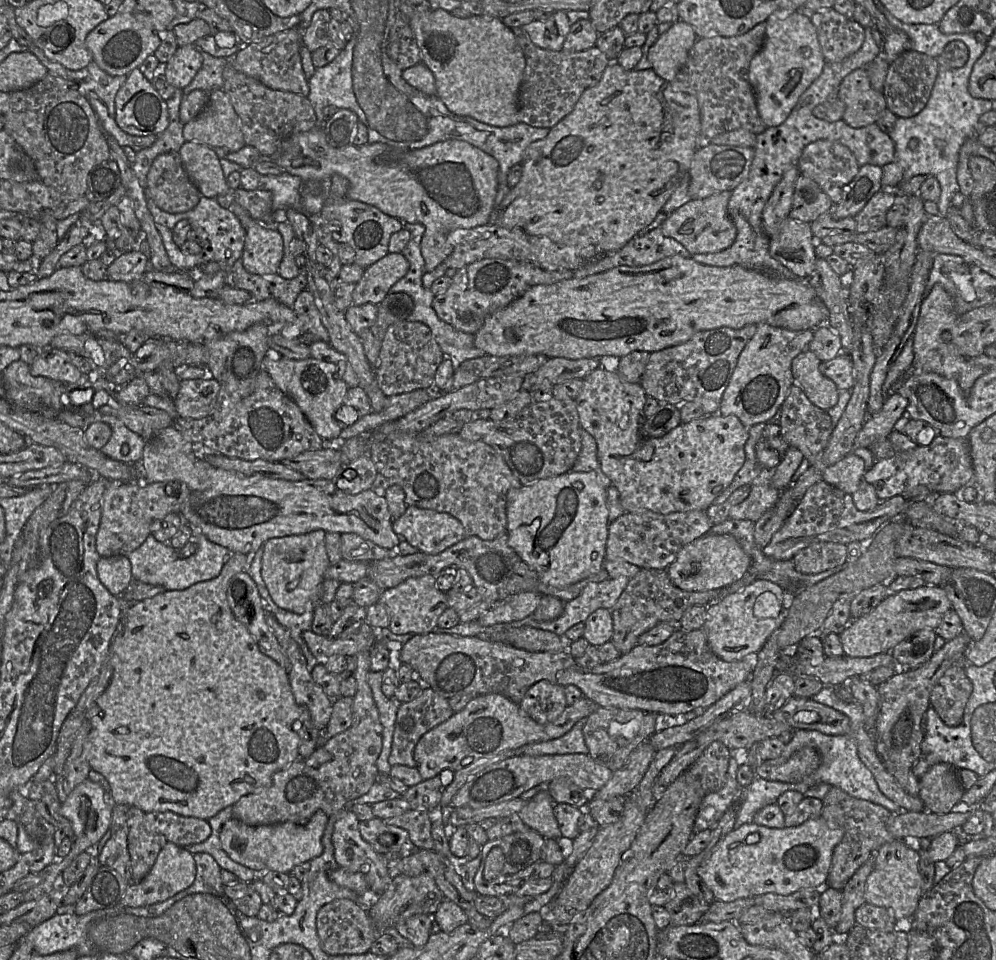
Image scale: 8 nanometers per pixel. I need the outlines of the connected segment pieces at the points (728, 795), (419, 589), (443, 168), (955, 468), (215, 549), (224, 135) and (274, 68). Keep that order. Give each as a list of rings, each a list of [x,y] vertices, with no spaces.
[[[746,748],[731,750],[731,757],[726,773],[724,785],[717,791],[706,793],[701,801],[694,822],[693,832],[697,833],[704,829],[712,829],[716,826],[724,812],[734,803],[738,802],[741,786],[737,782],[738,770],[737,754],[745,759]]]
[[[424,575],[411,577],[399,585],[382,591],[379,602],[389,617],[389,629],[394,634],[423,635],[433,632],[437,628],[437,621],[448,608],[447,594],[435,585],[435,577]]]
[[[315,126],[309,131],[296,133],[284,139],[281,142],[277,153],[271,159],[280,167],[282,167],[286,173],[300,177],[303,183],[306,183],[308,181],[317,181],[321,183],[324,190],[324,202],[328,196],[331,177],[334,174],[339,174],[344,176],[349,181],[350,186],[347,192],[348,199],[372,205],[381,210],[383,213],[399,219],[402,223],[406,222],[408,224],[422,224],[425,227],[425,232],[421,239],[420,249],[425,262],[425,272],[433,271],[439,264],[443,263],[445,259],[452,253],[454,246],[457,242],[457,230],[473,229],[475,227],[487,225],[489,223],[489,218],[493,211],[494,201],[498,191],[498,161],[493,156],[485,153],[481,149],[461,140],[446,140],[442,142],[437,142],[435,144],[417,150],[393,150],[387,144],[381,142],[376,142],[372,144],[366,143],[363,145],[354,145],[351,143],[342,148],[335,148],[330,146],[326,141],[323,128],[321,128],[321,126]]]
[[[938,435],[928,446],[918,446],[913,450],[897,452],[889,458],[877,460],[870,469],[866,470],[863,481],[874,486],[877,497],[882,502],[918,486],[927,487],[935,495],[960,493],[965,486],[972,483],[973,478],[974,468],[968,439]]]
[[[194,531],[193,540],[197,544],[196,552],[189,557],[181,557],[169,543],[160,542],[150,534],[139,548],[126,554],[133,580],[163,586],[166,590],[184,590],[195,583],[214,579],[234,552],[199,532]]]
[[[223,89],[210,91],[204,109],[184,125],[183,136],[187,142],[226,148],[229,152],[246,145],[240,119]]]
[[[291,28],[242,45],[232,58],[232,64],[237,71],[259,80],[271,89],[288,91],[307,97],[309,85],[304,75],[300,56],[302,32],[303,30],[300,28]]]

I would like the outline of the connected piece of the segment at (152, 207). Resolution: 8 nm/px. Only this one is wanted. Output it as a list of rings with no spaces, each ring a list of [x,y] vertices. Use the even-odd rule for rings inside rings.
[[[202,196],[199,203],[192,210],[177,214],[161,210],[150,198],[147,198],[147,205],[153,216],[154,222],[156,223],[166,253],[175,270],[191,271],[202,264],[213,261],[219,263],[222,266],[223,271],[230,272],[231,267],[237,259],[241,258],[246,237],[245,229],[242,227],[237,216],[229,209],[221,207],[216,198]],[[183,219],[190,222],[192,230],[194,230],[198,235],[198,243],[202,248],[198,254],[184,254],[180,250],[180,247],[178,247],[173,241],[172,230],[176,223]],[[228,250],[231,251],[230,257],[226,256],[226,251]]]

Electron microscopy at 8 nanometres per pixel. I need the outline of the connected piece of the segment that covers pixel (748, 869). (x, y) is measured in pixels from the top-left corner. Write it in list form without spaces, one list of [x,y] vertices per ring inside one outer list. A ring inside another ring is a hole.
[[[822,817],[810,818],[795,827],[770,828],[754,822],[745,823],[730,831],[698,867],[697,874],[711,890],[716,900],[732,902],[740,898],[756,897],[766,893],[788,895],[803,888],[822,888],[832,863],[835,846],[844,835],[842,828],[832,828]]]

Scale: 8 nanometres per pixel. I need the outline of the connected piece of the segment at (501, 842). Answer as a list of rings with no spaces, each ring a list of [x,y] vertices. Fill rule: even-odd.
[[[527,828],[495,840],[489,840],[481,847],[481,861],[474,877],[475,892],[482,896],[512,895],[521,884],[534,874],[536,865],[542,861],[542,848],[545,838],[536,831]],[[500,847],[503,851],[505,862],[500,873],[493,880],[485,880],[483,877],[484,864],[490,850]]]

